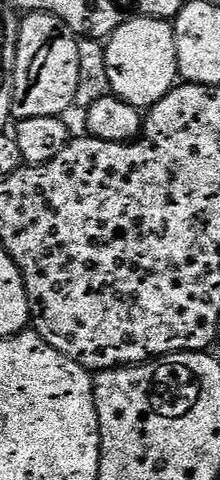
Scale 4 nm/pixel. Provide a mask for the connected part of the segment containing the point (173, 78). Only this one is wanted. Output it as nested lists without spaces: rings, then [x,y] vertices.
[[[142,17],[130,20],[106,39],[104,51],[110,91],[126,104],[150,108],[177,85],[176,32],[171,21]]]

